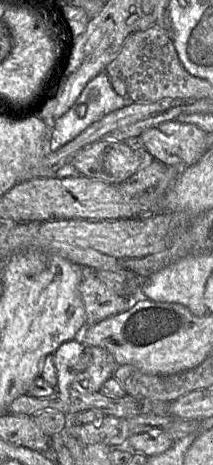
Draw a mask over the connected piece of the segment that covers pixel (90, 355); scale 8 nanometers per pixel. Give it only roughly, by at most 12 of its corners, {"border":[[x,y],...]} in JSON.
{"border":[[76,340],[53,359],[55,390],[97,393],[118,368],[107,350]]}

